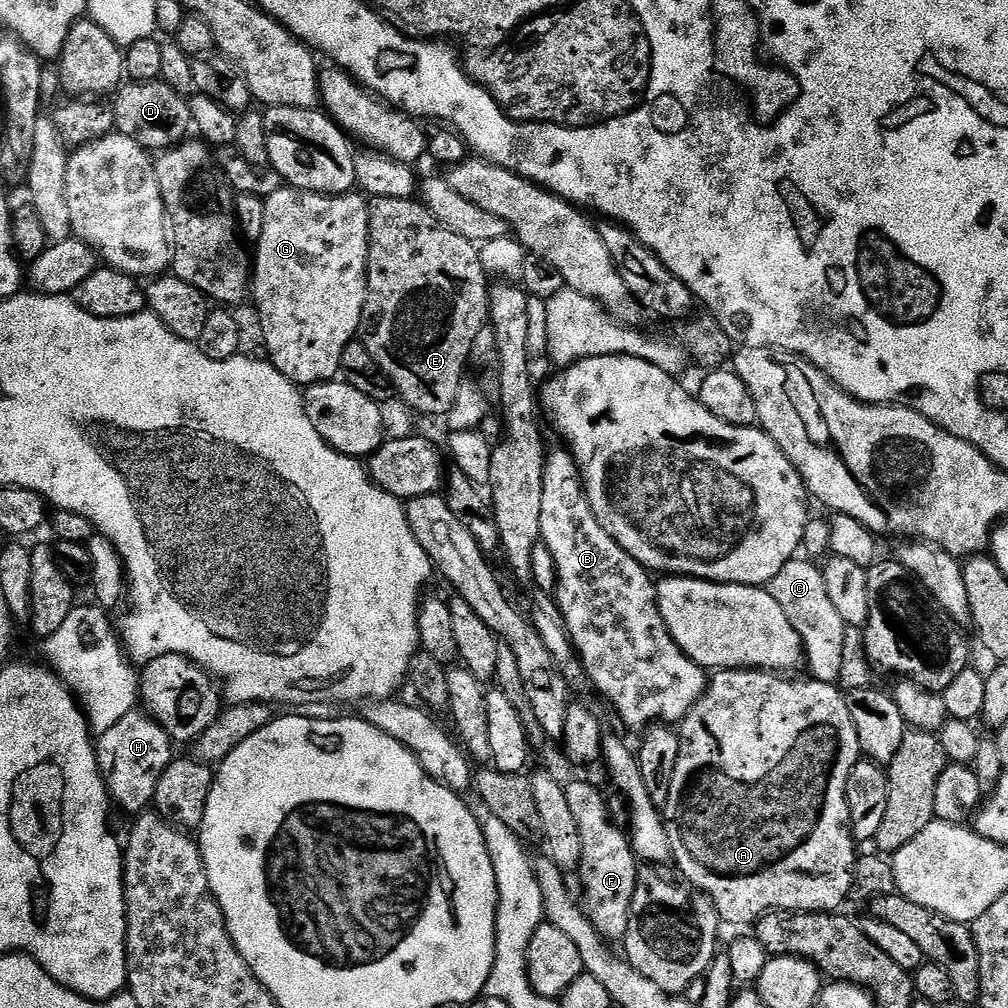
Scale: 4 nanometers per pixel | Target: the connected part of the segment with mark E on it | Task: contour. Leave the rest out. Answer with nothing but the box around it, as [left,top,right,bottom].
[358,198,490,418]

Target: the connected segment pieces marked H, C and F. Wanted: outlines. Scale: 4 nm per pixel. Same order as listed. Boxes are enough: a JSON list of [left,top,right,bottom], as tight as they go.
[[95,710,174,814],[766,556,848,684],[566,780,638,942]]

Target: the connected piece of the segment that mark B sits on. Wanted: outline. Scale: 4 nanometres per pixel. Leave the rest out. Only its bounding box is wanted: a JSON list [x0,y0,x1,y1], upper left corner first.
[540,446,709,729]

